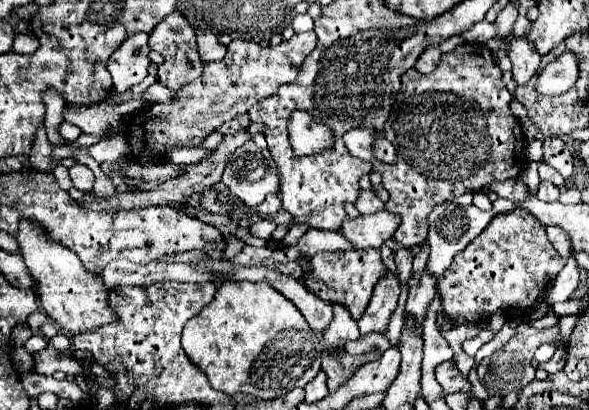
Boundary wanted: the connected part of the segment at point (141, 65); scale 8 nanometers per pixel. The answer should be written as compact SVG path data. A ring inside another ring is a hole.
M136 33L110 55L108 71L112 75L116 93L124 93L144 81L150 67L148 51L148 33Z

